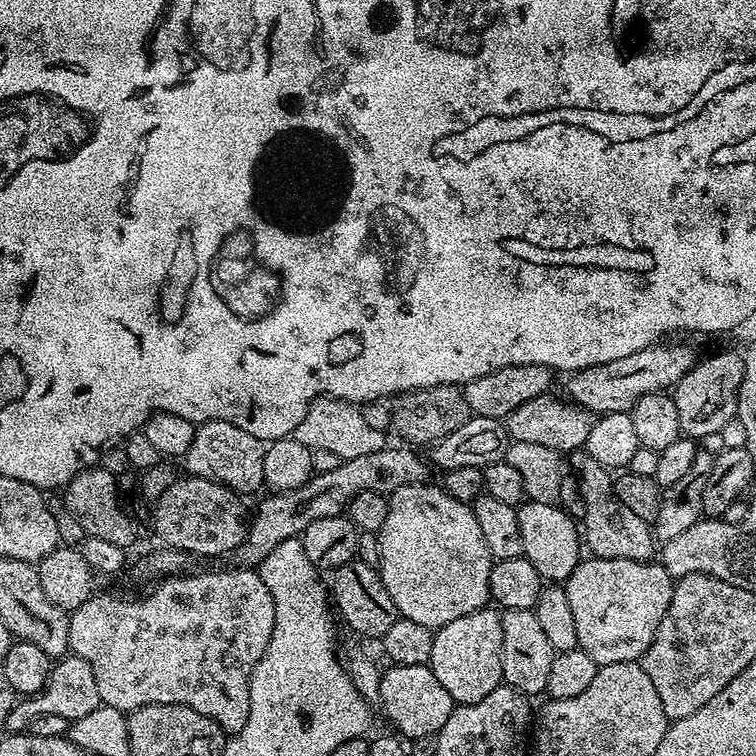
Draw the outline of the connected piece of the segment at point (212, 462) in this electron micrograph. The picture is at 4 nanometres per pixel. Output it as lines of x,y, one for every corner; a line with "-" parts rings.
207,420
199,425
194,434
194,442
182,457
183,471
189,476
201,476
207,480
218,482
237,494
256,492
265,487
264,461
265,441
254,438
254,434
246,434
234,422

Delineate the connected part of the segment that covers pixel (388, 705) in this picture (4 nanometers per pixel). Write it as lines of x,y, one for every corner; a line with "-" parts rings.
392,664
383,669
380,677
380,699
378,706
384,710
384,716
393,724
395,731
409,741
420,740
423,736
435,737
437,732
446,726
446,718
450,718
454,702
450,694
442,687
442,682
434,678
428,664
418,666
402,666

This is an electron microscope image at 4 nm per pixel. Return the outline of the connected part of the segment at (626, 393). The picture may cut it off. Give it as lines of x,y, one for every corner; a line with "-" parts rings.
657,342
646,350
637,350
627,358
614,358
614,362
590,366
580,372
571,373
567,377
567,399
582,406
588,414
631,413
638,398
675,389
676,383
696,365
698,353
688,344
666,343

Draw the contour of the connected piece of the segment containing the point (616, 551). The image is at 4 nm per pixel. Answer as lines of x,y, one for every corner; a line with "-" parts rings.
583,450
571,453
570,468
580,482
580,493
584,499
582,540
587,551
589,548
592,551
589,553
593,557
618,558
634,562
652,560
655,552
656,555
658,552
658,541
654,535
653,525
647,520
638,518
638,514
633,514
620,501
613,473
598,462
594,462
594,458
590,458

